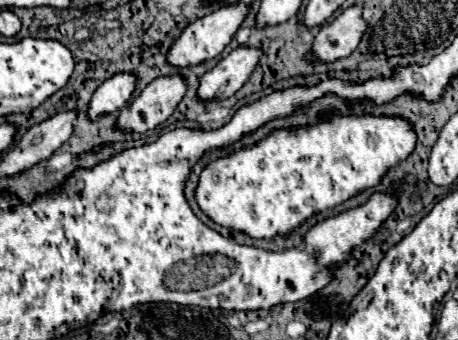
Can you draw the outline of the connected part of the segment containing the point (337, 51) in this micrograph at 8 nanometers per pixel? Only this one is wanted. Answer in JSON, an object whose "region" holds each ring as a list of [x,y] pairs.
{"region":[[[350,6],[342,10],[342,14],[332,22],[320,28],[310,58],[332,62],[350,56],[350,52],[360,44],[366,30],[368,20],[362,16],[362,6]]]}

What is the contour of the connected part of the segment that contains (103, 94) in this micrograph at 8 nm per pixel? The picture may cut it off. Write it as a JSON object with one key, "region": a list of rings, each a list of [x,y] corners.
{"region":[[[118,72],[116,76],[108,78],[92,96],[90,118],[116,112],[122,106],[126,106],[128,100],[132,98],[134,88],[136,88],[136,76],[132,76],[130,72]]]}

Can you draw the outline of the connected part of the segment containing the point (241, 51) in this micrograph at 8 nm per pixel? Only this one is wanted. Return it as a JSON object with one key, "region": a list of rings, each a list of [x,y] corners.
{"region":[[[238,46],[226,58],[222,58],[216,68],[202,76],[198,96],[202,100],[234,96],[250,78],[260,56],[262,50],[256,46]]]}

